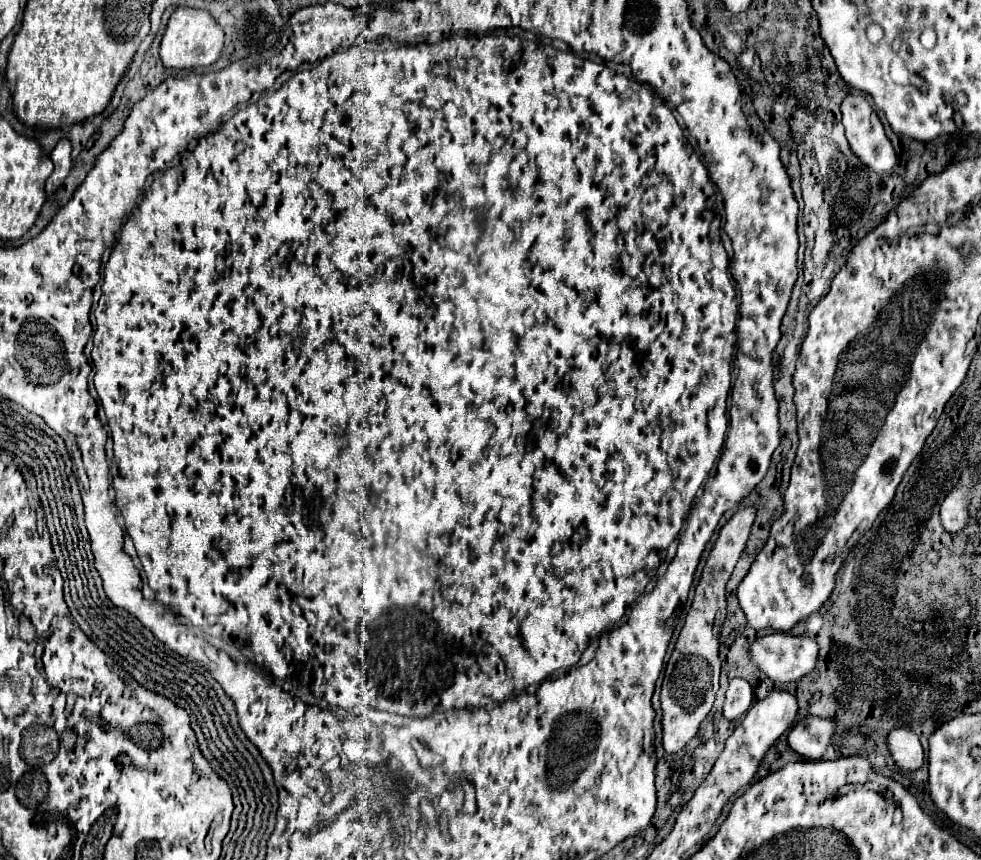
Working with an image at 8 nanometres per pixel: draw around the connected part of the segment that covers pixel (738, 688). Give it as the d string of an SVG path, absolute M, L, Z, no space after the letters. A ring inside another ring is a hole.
M732 679L726 691L726 701L722 707L722 717L736 723L742 719L742 715L750 709L752 701L752 687L744 679Z

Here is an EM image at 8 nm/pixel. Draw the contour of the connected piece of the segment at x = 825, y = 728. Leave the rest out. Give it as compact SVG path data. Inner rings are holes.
M806 717L798 719L788 731L788 747L802 759L820 759L834 737L834 725L828 719Z

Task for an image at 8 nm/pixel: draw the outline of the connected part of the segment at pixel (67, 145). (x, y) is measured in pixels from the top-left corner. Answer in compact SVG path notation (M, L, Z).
M60 139L56 149L50 153L50 159L54 163L54 173L48 177L46 181L46 191L54 191L62 185L62 181L68 177L70 173L70 167L72 167L72 159L70 159L70 153L72 153L72 143L68 139Z

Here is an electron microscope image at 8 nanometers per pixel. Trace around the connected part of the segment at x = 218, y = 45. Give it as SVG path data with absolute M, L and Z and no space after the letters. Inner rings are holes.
M176 7L172 11L168 25L166 25L166 31L162 35L160 59L162 59L164 67L174 67L174 69L208 67L220 57L222 47L224 47L224 31L206 9Z

